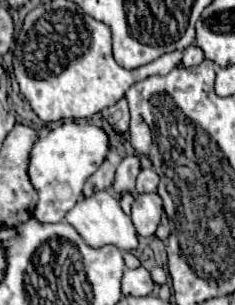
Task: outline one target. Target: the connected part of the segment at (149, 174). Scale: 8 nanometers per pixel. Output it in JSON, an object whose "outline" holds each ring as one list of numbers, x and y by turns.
{"outline":[[142,169,136,179,136,193,152,193,158,187,158,175,154,169]]}

